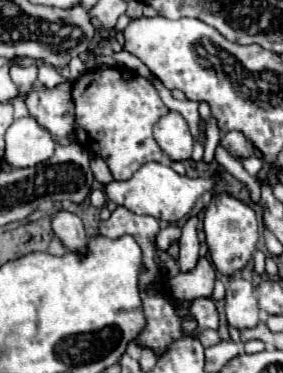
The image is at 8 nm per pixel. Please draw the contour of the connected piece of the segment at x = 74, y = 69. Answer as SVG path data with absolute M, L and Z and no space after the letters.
M73 57L71 61L69 61L69 65L67 65L67 69L69 69L69 81L71 83L75 83L87 69L85 69L85 65L83 65L83 61L79 59L79 57Z

